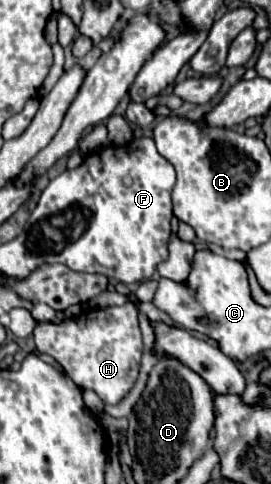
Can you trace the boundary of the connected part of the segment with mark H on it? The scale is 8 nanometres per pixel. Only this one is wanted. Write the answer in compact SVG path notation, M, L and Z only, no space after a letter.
M127 302L125 306L95 308L79 314L77 318L65 320L59 326L41 322L33 336L39 352L53 356L77 386L97 392L105 404L119 404L139 376L143 340L133 302Z

